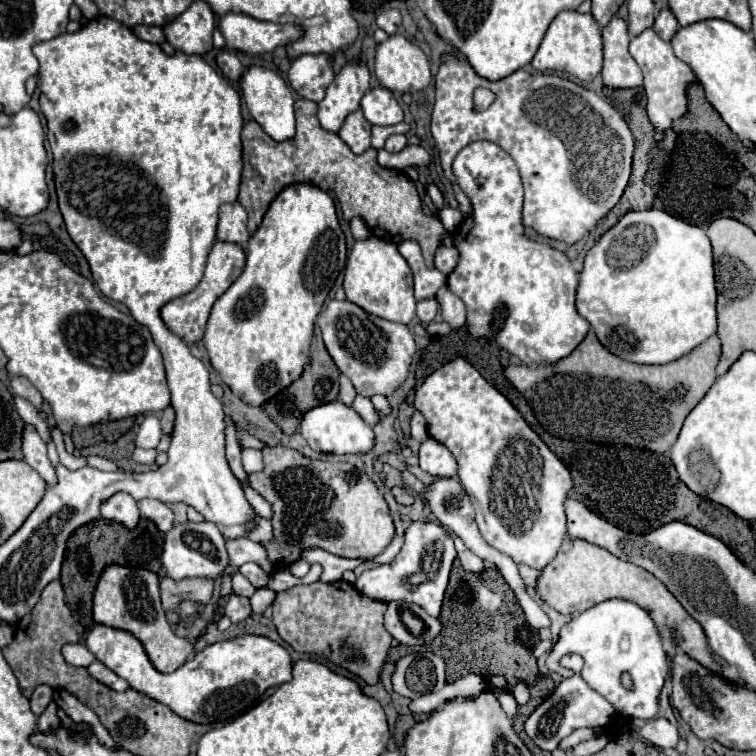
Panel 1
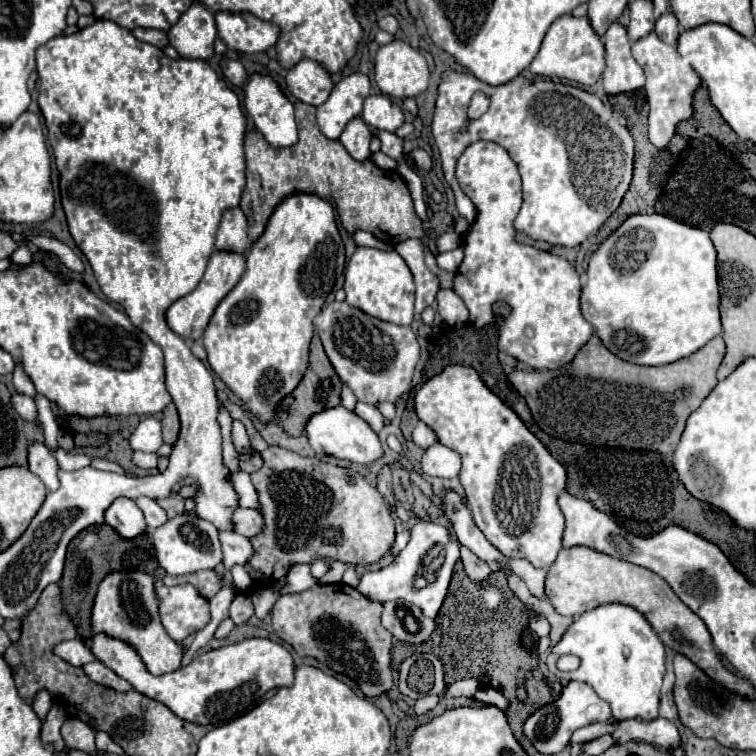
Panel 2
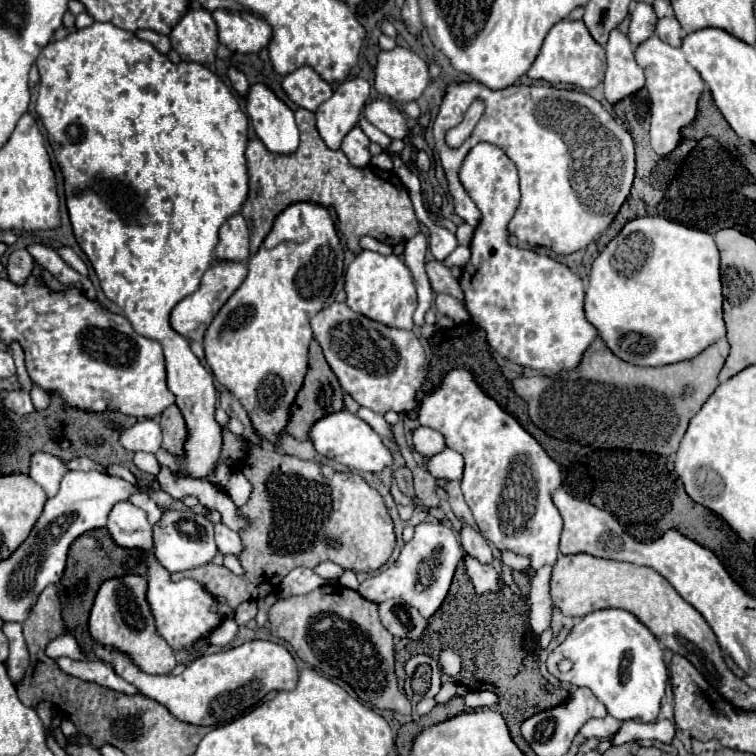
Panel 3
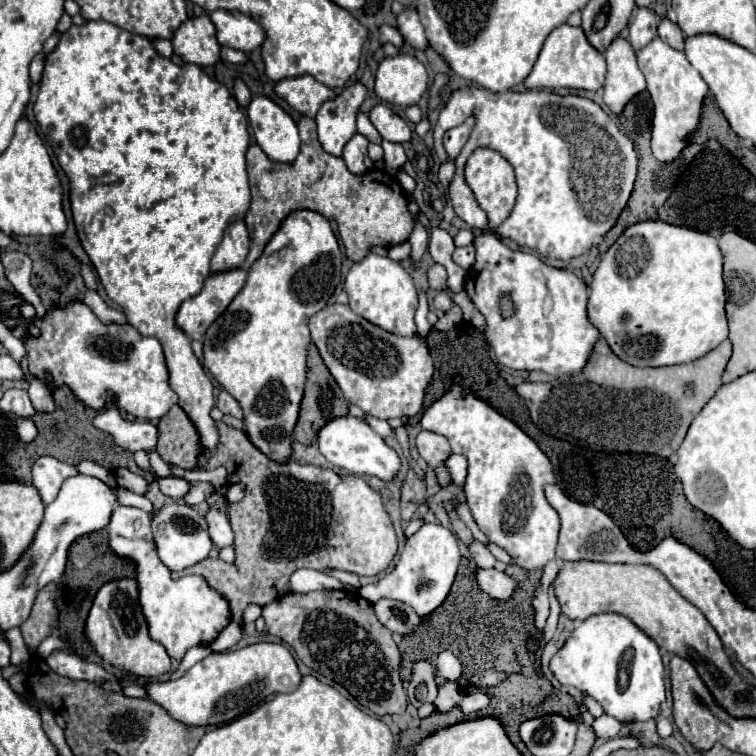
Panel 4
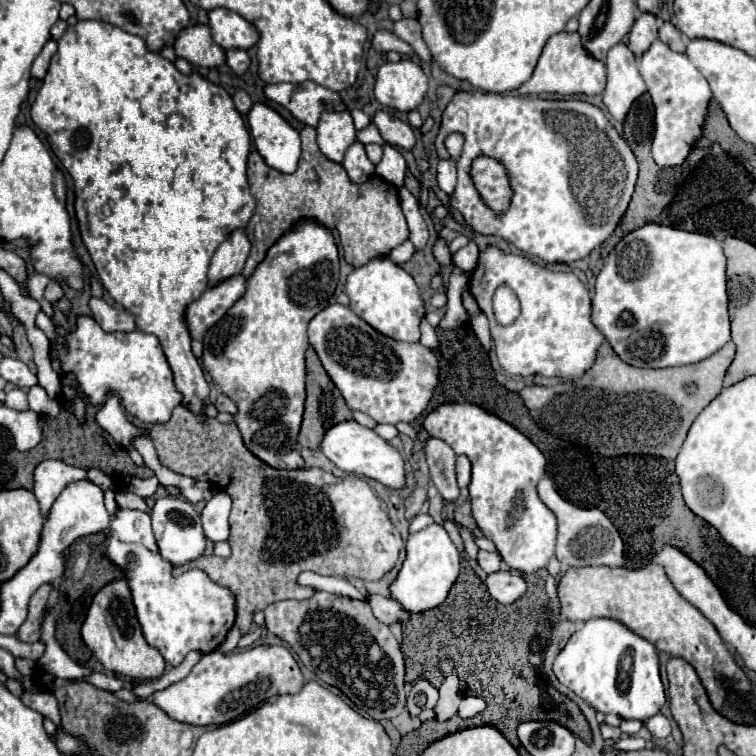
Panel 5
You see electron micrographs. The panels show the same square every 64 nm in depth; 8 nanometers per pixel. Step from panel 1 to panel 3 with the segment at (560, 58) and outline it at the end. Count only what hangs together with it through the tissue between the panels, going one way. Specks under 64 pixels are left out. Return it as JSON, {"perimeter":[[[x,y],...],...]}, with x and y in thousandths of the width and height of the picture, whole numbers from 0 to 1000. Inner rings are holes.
{"perimeter":[[[741,26],[735,29],[728,42],[720,50],[720,58],[714,63],[714,71],[709,74],[706,85],[698,93],[698,101],[704,106],[722,106],[728,111],[762,111],[772,119],[780,119],[791,114],[799,103],[802,95],[802,74],[799,74],[799,61],[791,58],[783,45],[778,42],[775,32],[770,26]]]}

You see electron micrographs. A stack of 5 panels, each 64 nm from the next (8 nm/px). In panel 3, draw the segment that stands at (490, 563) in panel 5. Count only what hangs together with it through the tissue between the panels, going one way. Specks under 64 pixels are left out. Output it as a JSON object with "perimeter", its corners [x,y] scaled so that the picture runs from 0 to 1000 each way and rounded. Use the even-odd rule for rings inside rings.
{"perimeter":[[[611,690],[611,698],[608,698],[608,717],[611,717],[611,725],[622,735],[632,738],[638,746],[648,746],[653,741],[651,722],[643,717],[643,712],[630,698],[624,698],[616,690]]]}

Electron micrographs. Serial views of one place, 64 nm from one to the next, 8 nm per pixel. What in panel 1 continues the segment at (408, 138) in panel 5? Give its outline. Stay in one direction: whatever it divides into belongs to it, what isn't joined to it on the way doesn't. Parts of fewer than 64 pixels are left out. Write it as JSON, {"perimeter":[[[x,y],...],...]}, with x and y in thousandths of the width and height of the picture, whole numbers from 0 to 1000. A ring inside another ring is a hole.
{"perimeter":[[[497,114],[481,124],[479,146],[481,146],[484,159],[489,164],[500,164],[500,167],[526,164],[534,156],[532,143],[529,143],[526,132],[521,130],[521,122],[508,114]]]}

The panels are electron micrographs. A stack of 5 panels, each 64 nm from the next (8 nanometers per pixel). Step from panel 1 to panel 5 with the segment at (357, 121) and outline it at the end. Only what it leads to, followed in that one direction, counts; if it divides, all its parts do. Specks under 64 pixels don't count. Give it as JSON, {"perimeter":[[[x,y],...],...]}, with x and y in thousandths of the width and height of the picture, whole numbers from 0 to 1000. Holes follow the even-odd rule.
{"perimeter":[[[474,185],[460,193],[452,220],[458,222],[466,241],[484,241],[495,230],[495,217],[487,212],[481,190]]]}

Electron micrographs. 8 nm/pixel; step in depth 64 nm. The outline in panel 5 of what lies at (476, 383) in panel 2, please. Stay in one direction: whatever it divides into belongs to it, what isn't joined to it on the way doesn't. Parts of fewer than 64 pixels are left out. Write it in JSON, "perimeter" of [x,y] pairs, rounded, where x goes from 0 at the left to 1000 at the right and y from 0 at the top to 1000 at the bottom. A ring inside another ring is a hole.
{"perimeter":[[[622,532],[582,534],[561,553],[561,569],[569,577],[577,577],[593,585],[603,601],[616,601],[622,606],[624,635],[622,635],[619,651],[622,651],[622,664],[624,664],[624,683],[632,698],[638,701],[638,706],[656,720],[664,741],[675,751],[683,751],[696,759],[722,751],[725,741],[733,735],[733,722],[735,722],[735,683],[714,661],[712,648],[709,648],[717,630],[722,630],[722,614],[725,614],[720,601],[712,595],[712,590],[701,579],[696,579],[690,571],[685,571],[680,563],[675,563],[672,558],[661,556],[659,550]]]}

